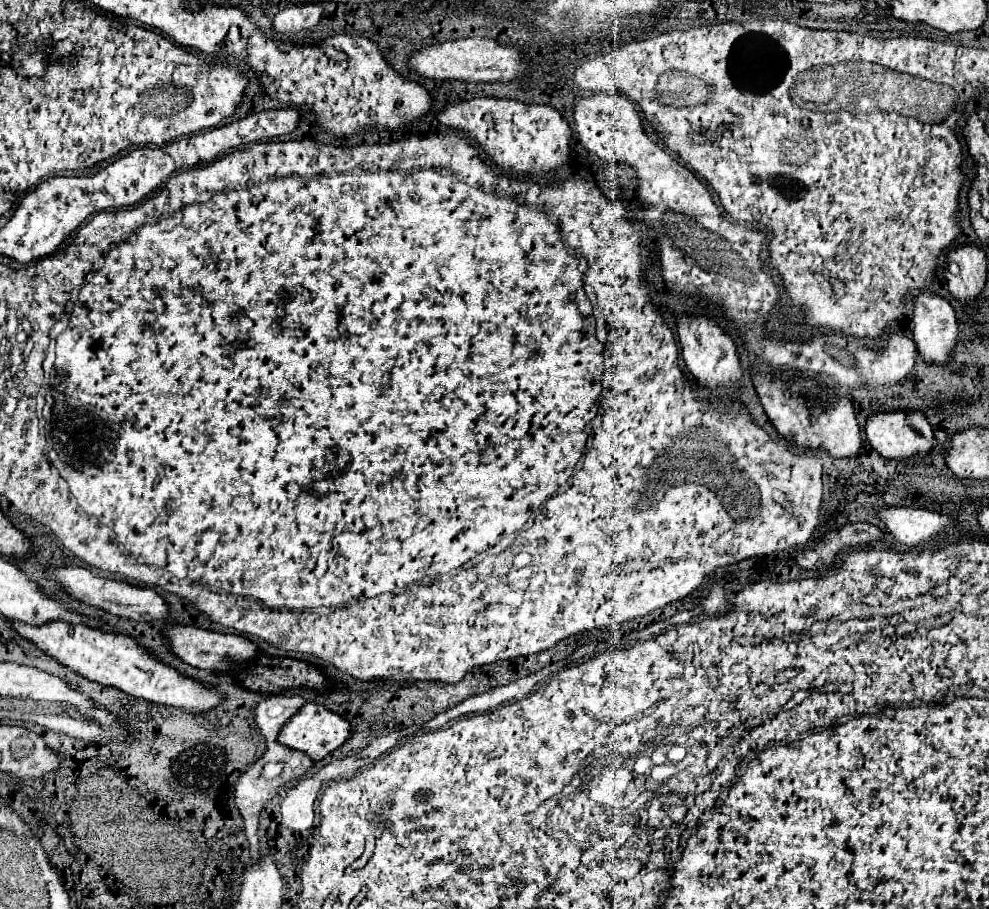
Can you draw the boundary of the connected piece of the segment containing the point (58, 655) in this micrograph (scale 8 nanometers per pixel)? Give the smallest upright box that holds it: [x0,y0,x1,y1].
[6,619,224,711]

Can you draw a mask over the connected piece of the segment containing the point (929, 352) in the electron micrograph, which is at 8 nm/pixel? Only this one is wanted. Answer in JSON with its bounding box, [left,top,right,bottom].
[914,293,958,365]

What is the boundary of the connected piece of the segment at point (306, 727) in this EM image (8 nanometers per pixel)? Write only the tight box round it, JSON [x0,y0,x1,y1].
[278,703,350,761]

